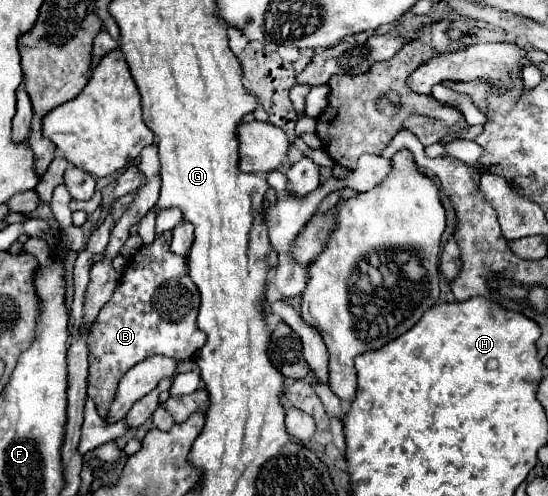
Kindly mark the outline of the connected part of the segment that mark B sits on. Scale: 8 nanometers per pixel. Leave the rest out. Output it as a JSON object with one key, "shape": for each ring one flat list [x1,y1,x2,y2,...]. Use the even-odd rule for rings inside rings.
{"shape":[[171,231,155,237,151,245,143,245,129,265,87,335,89,377,87,395,95,401,97,413,105,417,115,397,119,379,149,355,165,355,171,359,193,359,205,345,205,333,197,327,199,291,189,277,183,257,171,253]]}

